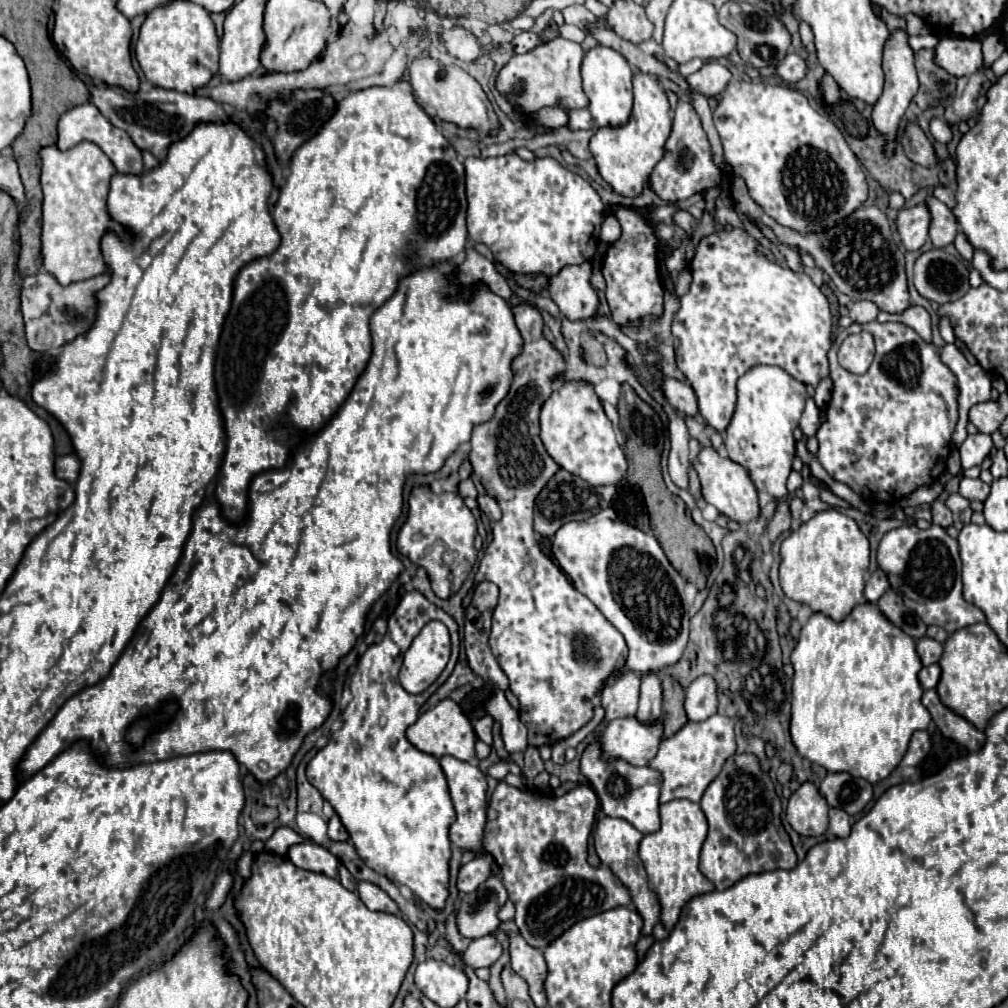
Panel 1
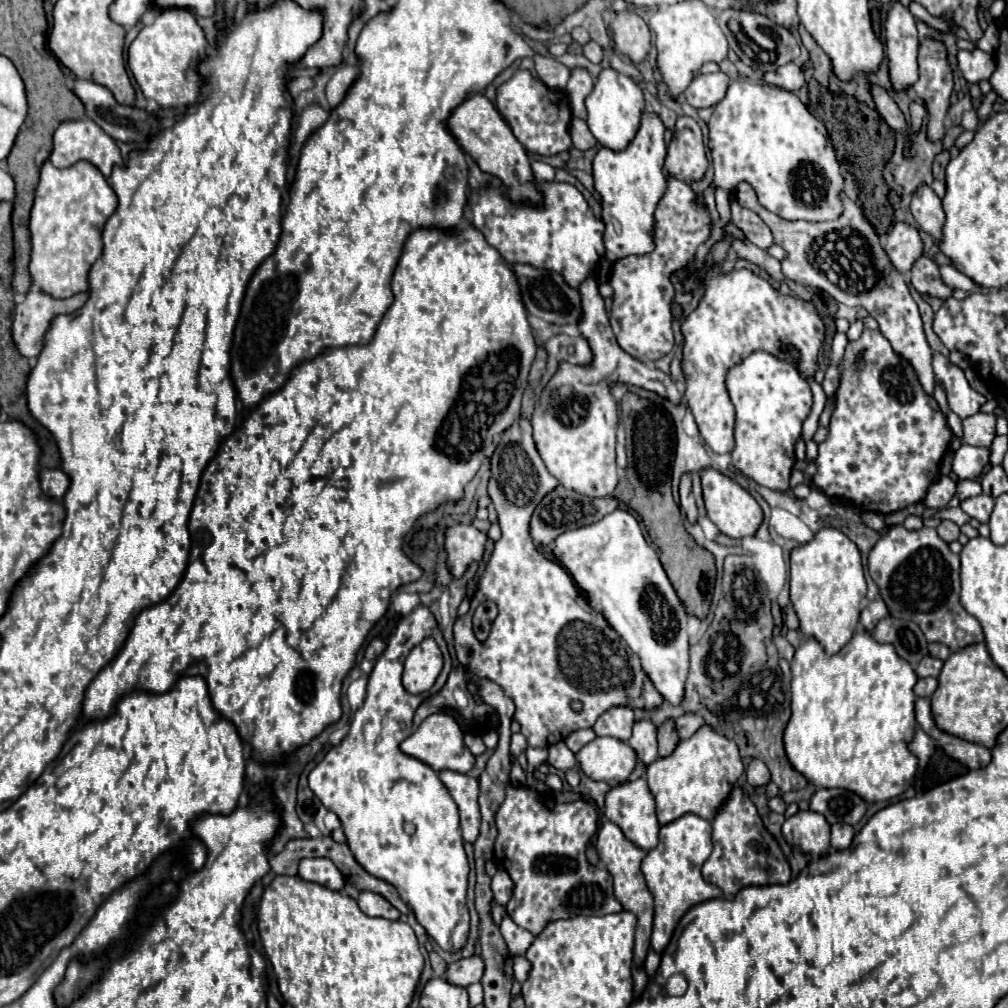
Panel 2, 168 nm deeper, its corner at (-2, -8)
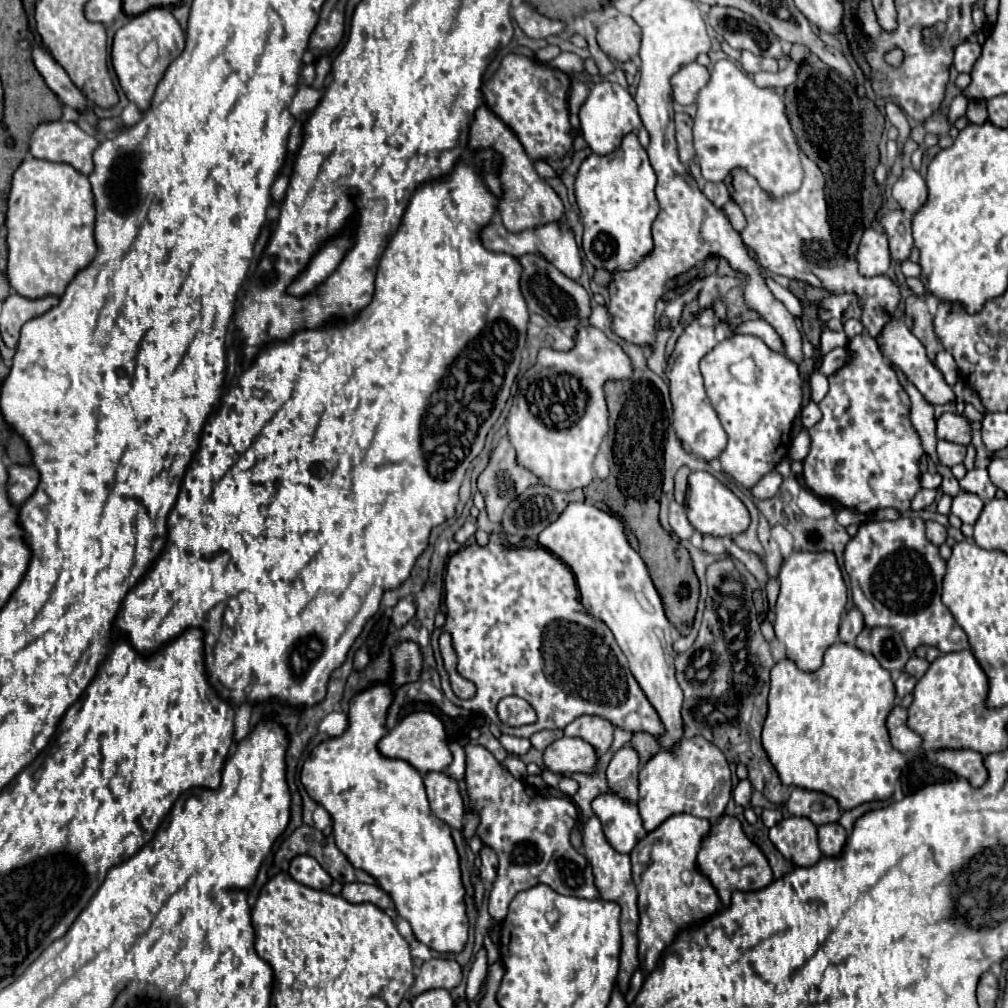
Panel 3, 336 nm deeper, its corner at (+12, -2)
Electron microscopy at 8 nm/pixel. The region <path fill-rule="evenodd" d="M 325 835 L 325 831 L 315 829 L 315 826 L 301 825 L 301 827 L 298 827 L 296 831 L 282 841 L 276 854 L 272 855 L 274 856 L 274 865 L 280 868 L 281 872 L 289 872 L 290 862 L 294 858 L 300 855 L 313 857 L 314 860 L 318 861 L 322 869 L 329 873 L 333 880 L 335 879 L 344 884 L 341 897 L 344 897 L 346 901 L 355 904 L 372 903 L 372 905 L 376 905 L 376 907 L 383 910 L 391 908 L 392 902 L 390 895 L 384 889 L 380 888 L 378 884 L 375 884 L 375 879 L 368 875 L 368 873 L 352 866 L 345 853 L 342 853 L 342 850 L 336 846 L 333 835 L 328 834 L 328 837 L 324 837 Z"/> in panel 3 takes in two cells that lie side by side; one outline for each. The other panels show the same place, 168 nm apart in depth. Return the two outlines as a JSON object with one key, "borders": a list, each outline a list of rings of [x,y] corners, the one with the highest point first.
{"borders":[[[[301,825],[301,827],[298,827],[296,831],[282,841],[276,854],[272,855],[274,856],[274,865],[280,868],[281,872],[289,872],[290,862],[300,855],[306,855],[313,857],[314,860],[318,861],[322,869],[328,872],[333,880],[335,879],[340,883],[375,884],[375,879],[368,875],[368,873],[352,866],[345,853],[342,853],[342,850],[338,849],[338,846],[336,846],[333,835],[328,834],[328,837],[324,837],[325,835],[325,831],[315,829],[315,826]]],[[[345,883],[341,897],[350,903],[372,903],[380,909],[386,910],[392,907],[390,895],[380,888],[378,884]]]]}

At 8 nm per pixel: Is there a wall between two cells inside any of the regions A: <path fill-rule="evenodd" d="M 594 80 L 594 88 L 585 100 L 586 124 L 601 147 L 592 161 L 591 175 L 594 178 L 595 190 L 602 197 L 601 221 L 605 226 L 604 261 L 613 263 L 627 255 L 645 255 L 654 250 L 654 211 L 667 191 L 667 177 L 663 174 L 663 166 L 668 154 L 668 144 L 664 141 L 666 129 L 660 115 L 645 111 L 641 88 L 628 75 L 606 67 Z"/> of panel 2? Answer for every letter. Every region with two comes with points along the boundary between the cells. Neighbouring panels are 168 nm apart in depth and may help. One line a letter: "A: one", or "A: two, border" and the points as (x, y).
A: two, border (644, 109), (640, 113), (637, 131), (622, 149), (613, 150), (607, 146), (601, 147)

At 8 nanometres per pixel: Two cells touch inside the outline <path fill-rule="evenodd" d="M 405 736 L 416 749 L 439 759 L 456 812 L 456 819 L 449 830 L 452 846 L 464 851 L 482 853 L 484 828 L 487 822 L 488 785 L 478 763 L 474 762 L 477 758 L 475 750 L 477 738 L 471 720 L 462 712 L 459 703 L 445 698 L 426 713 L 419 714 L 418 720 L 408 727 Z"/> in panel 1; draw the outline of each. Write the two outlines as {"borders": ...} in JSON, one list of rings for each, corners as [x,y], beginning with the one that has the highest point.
{"borders":[[[[450,698],[440,701],[435,707],[428,709],[426,713],[419,714],[418,720],[408,727],[405,736],[416,749],[439,760],[446,755],[467,762],[474,762],[477,758],[475,728],[471,720],[462,712],[459,703],[455,703]]],[[[451,755],[442,757],[439,762],[446,776],[454,811],[456,812],[456,819],[449,830],[451,844],[464,851],[473,850],[482,853],[484,828],[487,822],[486,792],[488,785],[486,777],[476,762],[460,761],[460,759],[455,759]]]]}

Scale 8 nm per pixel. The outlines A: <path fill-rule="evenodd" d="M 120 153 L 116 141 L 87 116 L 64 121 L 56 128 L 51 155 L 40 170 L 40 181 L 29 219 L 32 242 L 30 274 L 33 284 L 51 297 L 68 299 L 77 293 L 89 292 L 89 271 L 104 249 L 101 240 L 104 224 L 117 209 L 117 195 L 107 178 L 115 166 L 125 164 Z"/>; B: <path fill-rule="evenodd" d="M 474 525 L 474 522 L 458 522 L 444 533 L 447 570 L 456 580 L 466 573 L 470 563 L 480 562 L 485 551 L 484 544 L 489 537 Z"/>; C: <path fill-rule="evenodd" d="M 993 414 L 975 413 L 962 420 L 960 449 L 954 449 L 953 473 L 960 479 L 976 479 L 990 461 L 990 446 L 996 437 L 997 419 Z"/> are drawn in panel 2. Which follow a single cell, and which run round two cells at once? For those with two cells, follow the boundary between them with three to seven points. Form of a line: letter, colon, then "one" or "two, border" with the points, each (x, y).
A: two, border (49, 159), (55, 166), (60, 168), (70, 166), (80, 159), (87, 160), (107, 177)
B: one
C: two, border (960, 443), (965, 442), (989, 448)

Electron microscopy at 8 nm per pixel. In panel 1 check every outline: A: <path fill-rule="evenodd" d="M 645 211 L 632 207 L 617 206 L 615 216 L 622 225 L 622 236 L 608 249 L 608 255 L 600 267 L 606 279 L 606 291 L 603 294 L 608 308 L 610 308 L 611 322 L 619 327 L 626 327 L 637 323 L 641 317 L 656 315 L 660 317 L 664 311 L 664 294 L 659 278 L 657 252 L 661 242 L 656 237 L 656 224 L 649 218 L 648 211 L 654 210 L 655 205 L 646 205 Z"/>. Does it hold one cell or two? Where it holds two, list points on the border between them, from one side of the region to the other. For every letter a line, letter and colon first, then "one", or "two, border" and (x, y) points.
A: one

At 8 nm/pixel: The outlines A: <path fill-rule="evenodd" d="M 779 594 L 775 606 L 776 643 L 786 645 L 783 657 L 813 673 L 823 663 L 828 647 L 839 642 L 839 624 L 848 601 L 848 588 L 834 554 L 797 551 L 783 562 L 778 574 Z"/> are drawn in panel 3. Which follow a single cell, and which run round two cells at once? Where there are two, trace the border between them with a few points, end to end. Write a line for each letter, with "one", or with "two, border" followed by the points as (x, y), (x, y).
A: one

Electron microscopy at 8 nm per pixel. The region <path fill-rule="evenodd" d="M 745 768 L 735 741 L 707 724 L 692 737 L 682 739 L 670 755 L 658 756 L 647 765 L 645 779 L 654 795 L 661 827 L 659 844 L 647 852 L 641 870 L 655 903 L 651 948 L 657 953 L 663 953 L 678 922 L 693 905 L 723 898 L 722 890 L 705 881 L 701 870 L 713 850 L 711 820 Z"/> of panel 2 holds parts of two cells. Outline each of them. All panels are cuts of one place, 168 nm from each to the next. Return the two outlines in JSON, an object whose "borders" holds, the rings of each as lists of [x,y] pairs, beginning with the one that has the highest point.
{"borders":[[[[704,724],[692,737],[682,739],[670,755],[658,756],[647,765],[645,779],[654,795],[658,822],[666,825],[685,813],[711,821],[745,768],[735,741]]],[[[685,813],[678,819],[661,825],[659,844],[650,849],[642,860],[642,874],[655,903],[651,948],[657,953],[663,953],[678,922],[693,905],[709,899],[723,898],[722,890],[705,881],[701,874],[704,862],[713,850],[712,832],[711,821],[694,813]]]]}

